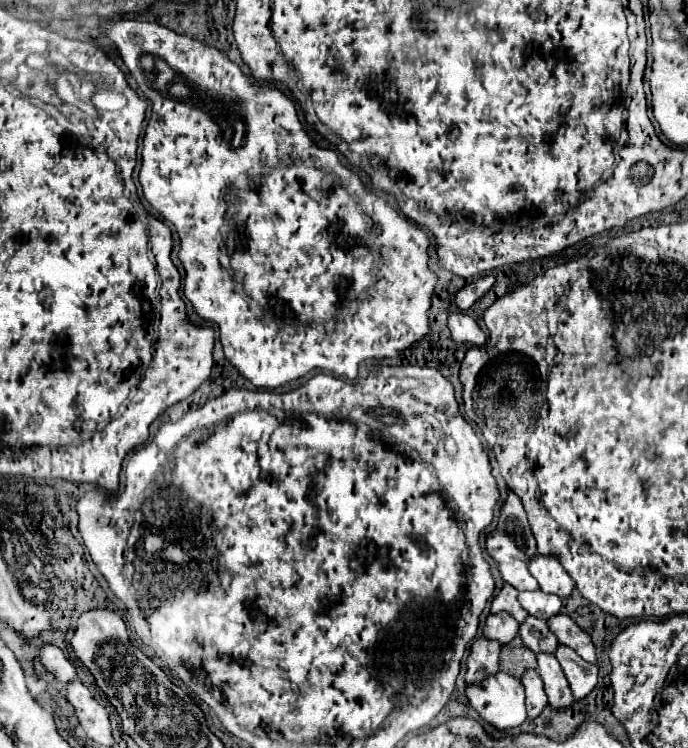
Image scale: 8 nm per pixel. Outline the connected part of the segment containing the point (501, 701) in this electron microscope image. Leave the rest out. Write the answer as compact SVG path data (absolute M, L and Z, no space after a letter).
M496 673L488 677L488 681L482 681L480 685L472 685L466 689L466 697L470 705L478 711L478 715L490 723L498 731L510 731L514 727L520 727L526 721L526 707L524 707L524 687L518 679L506 673Z

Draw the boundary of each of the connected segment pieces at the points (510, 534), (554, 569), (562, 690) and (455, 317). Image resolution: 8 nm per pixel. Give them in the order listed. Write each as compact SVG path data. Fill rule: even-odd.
M508 491L506 503L502 505L496 531L486 537L486 551L496 561L530 561L536 555L536 541L526 519L526 511L512 491Z
M536 555L528 563L528 569L534 575L534 579L540 583L540 589L544 593L554 593L560 599L568 599L570 597L570 593L574 589L574 581L562 569L562 565L560 565L560 561L556 557Z
M546 653L538 655L538 673L544 681L544 691L548 695L548 703L556 711L566 711L568 707L574 705L572 691L568 687L568 681L562 673L560 663L556 661L554 655L546 655Z
M450 313L448 317L448 327L452 331L452 339L458 343L472 343L472 345L484 345L486 343L486 335L484 331L478 327L478 323L466 315L466 313Z

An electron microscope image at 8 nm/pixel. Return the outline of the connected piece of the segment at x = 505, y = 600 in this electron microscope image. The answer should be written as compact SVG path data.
M504 585L502 591L496 595L496 599L492 601L492 613L504 613L506 611L518 623L522 623L528 617L528 613L524 613L524 609L520 607L520 603L518 603L516 597L518 597L518 591L512 589L510 585Z

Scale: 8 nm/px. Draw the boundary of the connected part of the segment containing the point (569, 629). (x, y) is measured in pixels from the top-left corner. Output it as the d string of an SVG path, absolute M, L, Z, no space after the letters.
M558 613L556 617L548 619L548 627L550 631L558 637L558 641L570 649L574 649L584 661L596 665L596 651L594 645L590 641L590 635L586 631L582 631L574 619L570 619L568 615Z

